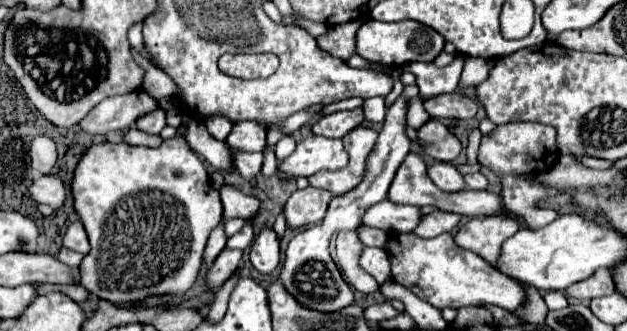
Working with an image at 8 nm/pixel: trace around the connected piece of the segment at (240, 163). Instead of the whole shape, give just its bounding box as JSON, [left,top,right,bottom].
[234,153,262,183]

